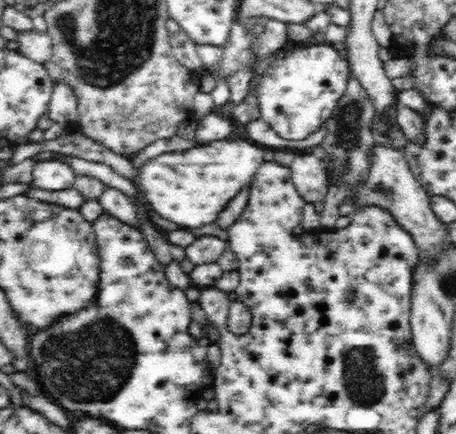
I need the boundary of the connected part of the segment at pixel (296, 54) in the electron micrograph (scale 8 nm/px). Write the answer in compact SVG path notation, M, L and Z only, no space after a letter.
M287 43L281 49L255 60L255 67L250 75L249 90L257 98L260 117L277 132L278 136L287 140L302 140L316 132L332 114L333 108L337 106L338 99L346 88L348 75L348 61L334 46L323 43L304 48L303 45L290 46Z

